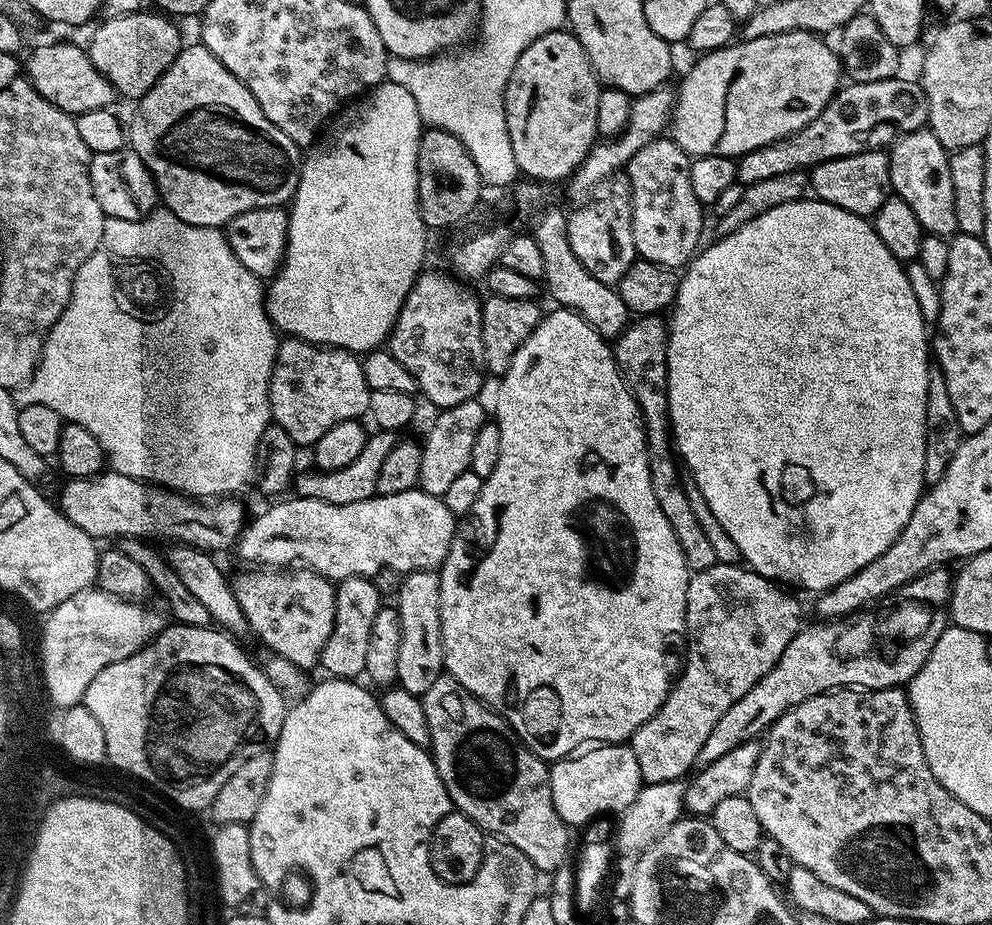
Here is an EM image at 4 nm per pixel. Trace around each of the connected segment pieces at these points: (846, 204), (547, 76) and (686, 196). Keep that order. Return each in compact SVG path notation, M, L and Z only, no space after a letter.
M877 150L850 154L846 158L834 158L830 162L814 165L810 170L810 192L815 199L853 212L856 216L875 216L878 206L882 206L882 202L893 195L888 152Z
M571 31L542 34L542 38L530 42L530 46L522 50L522 58L518 58L514 74L510 74L510 82L504 91L504 113L510 130L510 146L514 146L514 162L518 162L521 173L529 181L567 181L587 158L592 145L598 140L596 123L601 91L602 85L592 72L590 58L586 58L582 42L578 42Z
M657 138L646 142L634 158L626 165L628 172L628 188L632 191L630 195L630 207L632 210L632 233L634 234L634 246L637 257L646 262L654 262L663 268L673 270L683 269L692 263L693 256L701 247L700 235L704 232L705 205L698 202L694 189L690 183L690 166L693 157L678 146L671 138Z

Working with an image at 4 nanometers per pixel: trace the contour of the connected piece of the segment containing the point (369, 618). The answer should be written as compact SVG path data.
M351 576L336 584L336 605L334 606L334 630L322 646L319 667L325 668L329 677L338 680L356 680L364 676L366 653L370 646L370 629L374 627L374 617L382 607L380 588L375 579L367 576Z

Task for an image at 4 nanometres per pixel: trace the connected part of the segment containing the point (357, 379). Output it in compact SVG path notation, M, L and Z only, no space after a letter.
M284 338L279 341L268 401L272 407L271 419L294 438L296 445L315 446L330 426L338 426L338 422L347 420L360 420L368 410L369 391L359 355L344 348L312 344L309 340Z

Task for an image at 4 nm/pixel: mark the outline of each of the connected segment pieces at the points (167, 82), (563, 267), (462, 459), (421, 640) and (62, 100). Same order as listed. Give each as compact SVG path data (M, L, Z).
M193 42L189 48L188 45L181 47L174 62L160 75L160 81L135 108L132 124L130 120L130 147L142 158L146 170L150 170L163 207L182 218L182 222L220 228L238 214L246 214L246 210L279 208L295 196L302 149L262 114L262 106L258 106L254 94L250 94L203 44Z
M547 208L539 213L541 216L536 220L536 229L531 229L530 232L538 242L538 247L542 249L543 283L548 283L548 292L557 300L555 303L559 307L577 312L603 340L615 342L627 330L630 323L626 302L622 302L619 291L613 285L598 282L598 278L594 278L594 274L590 274L590 270L586 270L582 262L578 262L574 249L570 247L565 209Z
M479 399L458 402L458 406L443 409L432 424L428 437L422 440L422 470L418 474L420 491L431 496L443 497L458 474L470 469L470 453L474 450L474 438L486 423L484 408Z
M427 568L421 572L409 572L403 577L400 593L394 600L402 622L402 643L398 646L399 687L423 698L426 690L445 671L442 646L442 622L440 621L440 573Z
M40 44L29 54L28 60L26 56L22 68L27 80L34 86L34 90L38 90L38 94L42 94L42 98L46 98L46 102L54 102L54 106L58 106L58 110L68 112L74 117L81 116L86 110L112 108L114 104L112 99L117 99L118 96L112 83L97 70L94 62L90 62L87 51L81 45L79 48L76 44Z

